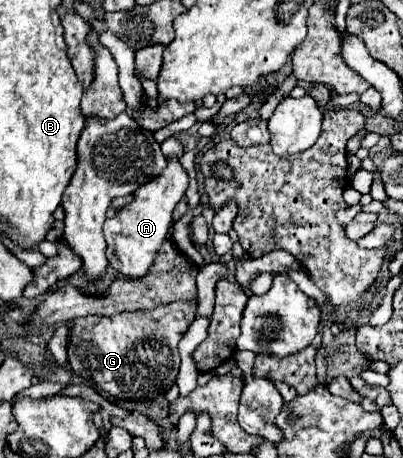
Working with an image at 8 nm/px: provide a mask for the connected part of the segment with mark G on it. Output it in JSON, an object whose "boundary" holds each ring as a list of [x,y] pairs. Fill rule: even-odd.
{"boundary":[[[178,301],[172,305],[160,305],[148,311],[134,311],[134,313],[118,313],[116,317],[98,317],[86,315],[74,319],[72,339],[68,345],[68,363],[76,377],[90,381],[94,387],[110,393],[114,399],[126,403],[150,403],[156,399],[164,399],[164,393],[174,385],[178,367],[180,367],[180,353],[178,341],[190,327],[196,317],[198,303],[196,301]]]}

